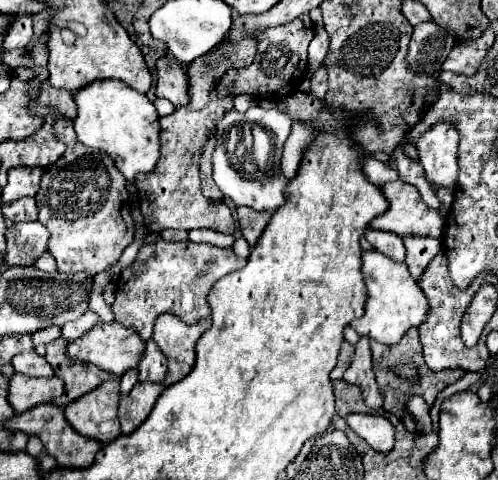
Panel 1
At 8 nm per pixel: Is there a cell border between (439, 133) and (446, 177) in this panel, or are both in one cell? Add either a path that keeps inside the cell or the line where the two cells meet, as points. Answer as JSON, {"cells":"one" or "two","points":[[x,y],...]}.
{"cells":"one","points":[[450,170]]}

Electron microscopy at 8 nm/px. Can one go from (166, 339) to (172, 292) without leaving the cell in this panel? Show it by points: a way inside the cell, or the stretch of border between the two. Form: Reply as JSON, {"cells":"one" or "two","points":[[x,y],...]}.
{"cells":"two","points":[[151,339],[155,321],[165,313],[173,314],[189,325],[197,324],[200,320],[211,317]]}

